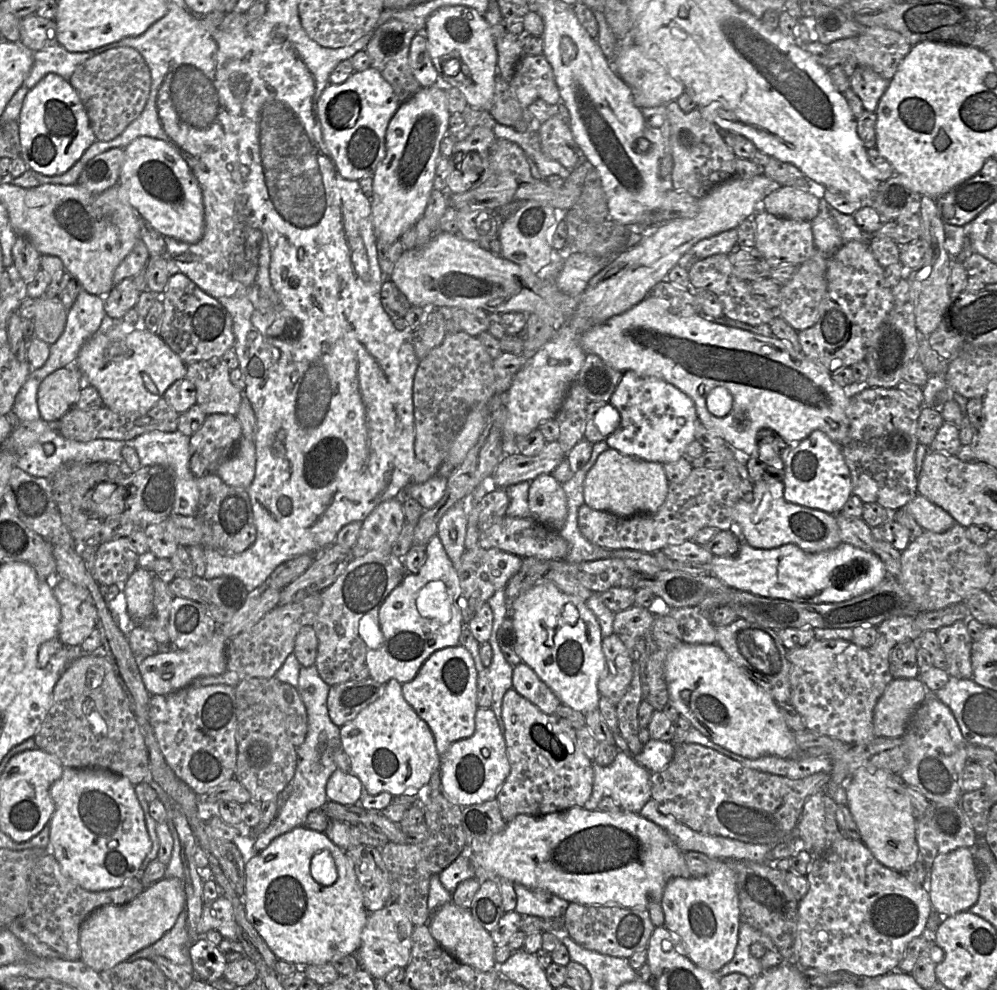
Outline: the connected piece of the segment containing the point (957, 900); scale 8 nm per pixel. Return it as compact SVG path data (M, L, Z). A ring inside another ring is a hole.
M960 847L936 857L931 868L929 886L930 904L934 912L953 916L968 911L977 902L978 897L979 879L972 849Z

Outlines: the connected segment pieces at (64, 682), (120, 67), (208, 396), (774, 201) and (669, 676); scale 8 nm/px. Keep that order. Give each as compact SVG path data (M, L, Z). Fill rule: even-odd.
M81 652L82 654L69 664L54 687L52 705L34 736L36 746L56 756L64 767L102 767L128 778L135 786L151 774L149 753L123 688L123 680L105 653Z
M131 47L113 48L87 59L69 81L84 104L96 139L103 142L115 139L141 114L151 91L150 69Z
M222 358L193 362L187 365L186 378L196 389L196 404L206 414L236 415L243 391L230 380L230 369Z
M780 187L764 198L761 209L768 213L811 222L818 214L820 199L795 187Z
M680 643L668 654L665 680L669 700L681 716L715 744L738 755L796 758L807 753L796 743L778 703L746 675L717 644Z

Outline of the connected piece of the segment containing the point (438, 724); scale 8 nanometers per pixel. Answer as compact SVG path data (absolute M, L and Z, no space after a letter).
M461 644L435 651L421 666L415 678L402 684L405 700L429 726L442 758L450 746L475 732L478 671L470 652Z

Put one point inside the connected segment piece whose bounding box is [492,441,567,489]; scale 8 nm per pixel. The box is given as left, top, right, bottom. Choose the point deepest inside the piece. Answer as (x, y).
(514, 468)

